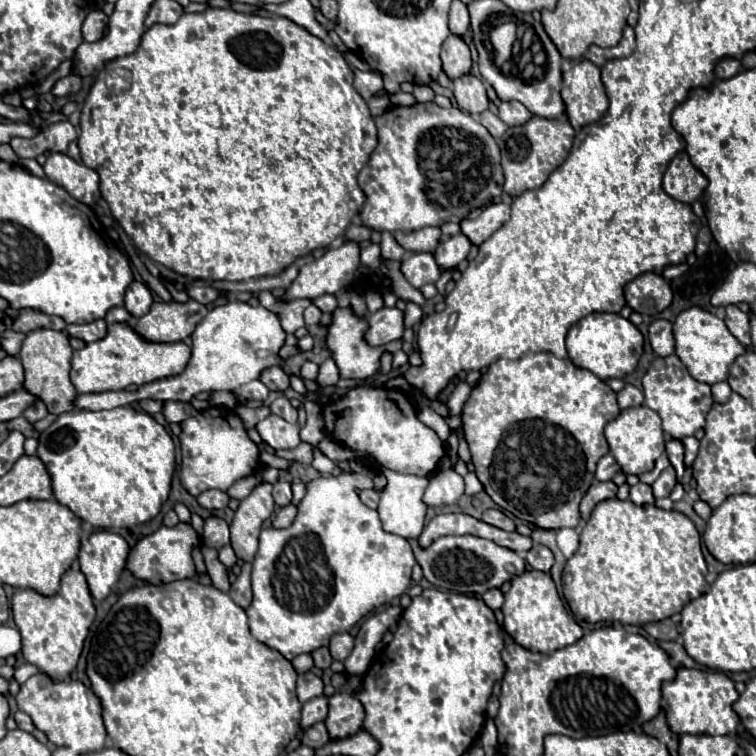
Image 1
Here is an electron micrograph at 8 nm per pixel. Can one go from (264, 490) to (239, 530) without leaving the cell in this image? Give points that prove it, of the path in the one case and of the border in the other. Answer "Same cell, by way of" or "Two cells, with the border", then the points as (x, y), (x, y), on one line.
Same cell, by way of (256, 497)

